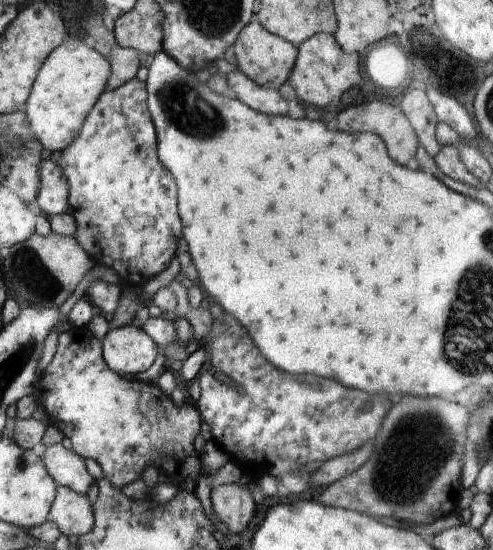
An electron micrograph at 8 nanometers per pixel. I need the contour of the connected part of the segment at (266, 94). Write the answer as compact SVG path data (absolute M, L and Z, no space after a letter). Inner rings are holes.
M240 69L226 75L228 88L234 98L243 102L248 108L264 112L264 114L288 114L288 102L280 94L279 89L265 89L254 84Z

